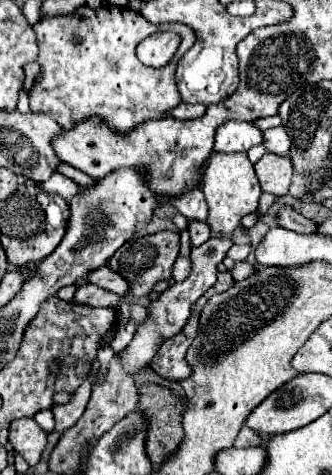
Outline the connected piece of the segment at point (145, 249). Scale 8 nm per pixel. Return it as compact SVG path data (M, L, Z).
M158 231L154 235L134 237L134 239L126 241L108 259L108 267L114 273L122 275L130 285L130 293L126 293L122 299L144 297L154 289L154 285L158 281L170 281L172 279L172 265L174 265L176 257L178 257L178 251L180 251L180 233L176 233L176 231Z

